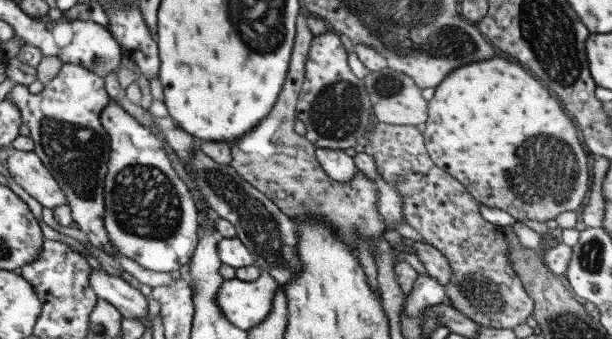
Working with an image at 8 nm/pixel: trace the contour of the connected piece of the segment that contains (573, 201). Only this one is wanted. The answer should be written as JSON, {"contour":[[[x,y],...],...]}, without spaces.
{"contour":[[[497,55],[452,70],[427,102],[423,144],[430,161],[454,177],[484,206],[508,213],[516,221],[546,222],[560,212],[578,212],[588,192],[588,160],[574,124],[538,80],[528,76],[509,57]]]}

